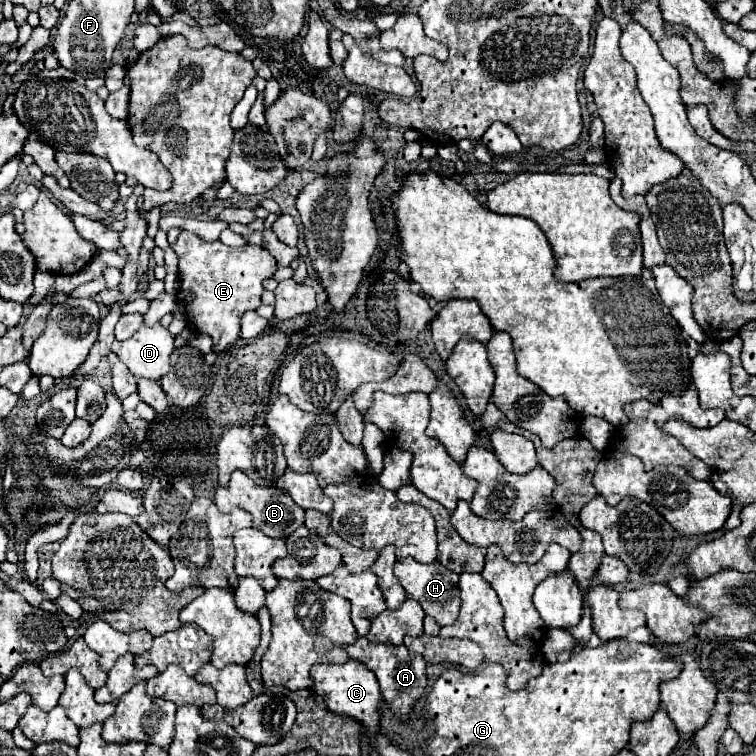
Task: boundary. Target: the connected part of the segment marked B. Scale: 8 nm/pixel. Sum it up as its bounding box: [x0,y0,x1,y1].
[214,471,304,539]

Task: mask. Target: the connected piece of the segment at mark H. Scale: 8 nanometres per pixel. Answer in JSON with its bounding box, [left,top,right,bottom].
[394,557,460,627]

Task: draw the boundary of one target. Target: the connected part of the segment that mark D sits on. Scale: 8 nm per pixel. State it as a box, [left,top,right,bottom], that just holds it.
[118,323,174,381]

